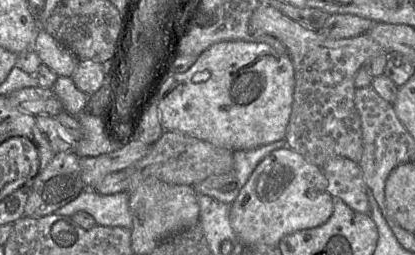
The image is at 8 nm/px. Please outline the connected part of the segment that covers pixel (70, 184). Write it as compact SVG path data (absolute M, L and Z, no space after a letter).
M74 151L59 152L32 179L24 216L40 218L74 200L84 189L79 157Z

